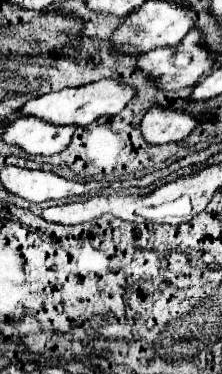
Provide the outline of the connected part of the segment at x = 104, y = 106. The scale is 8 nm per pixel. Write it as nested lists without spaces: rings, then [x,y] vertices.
[[[104,78],[98,82],[90,82],[78,88],[64,88],[58,92],[50,92],[44,96],[38,96],[36,100],[30,100],[20,110],[20,116],[32,114],[40,116],[42,120],[50,124],[76,124],[76,126],[88,126],[100,116],[114,116],[126,108],[126,104],[136,96],[136,88],[132,84],[122,84],[114,78]]]

